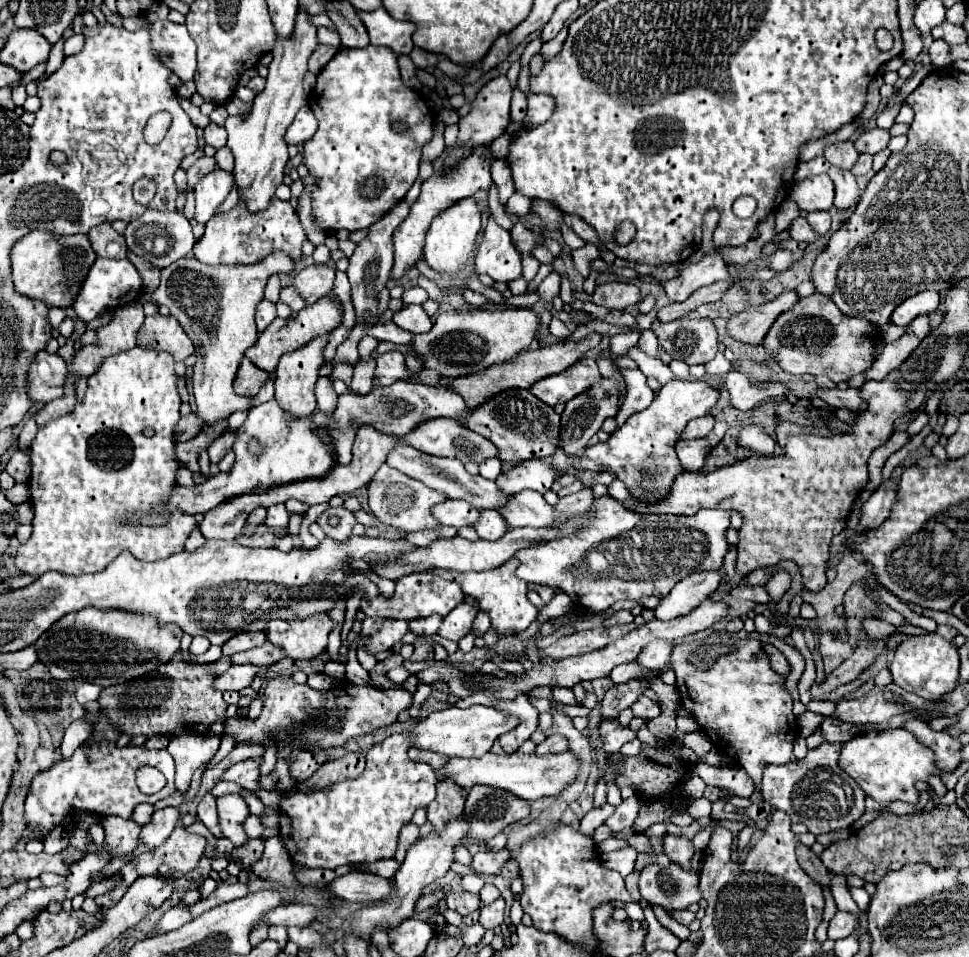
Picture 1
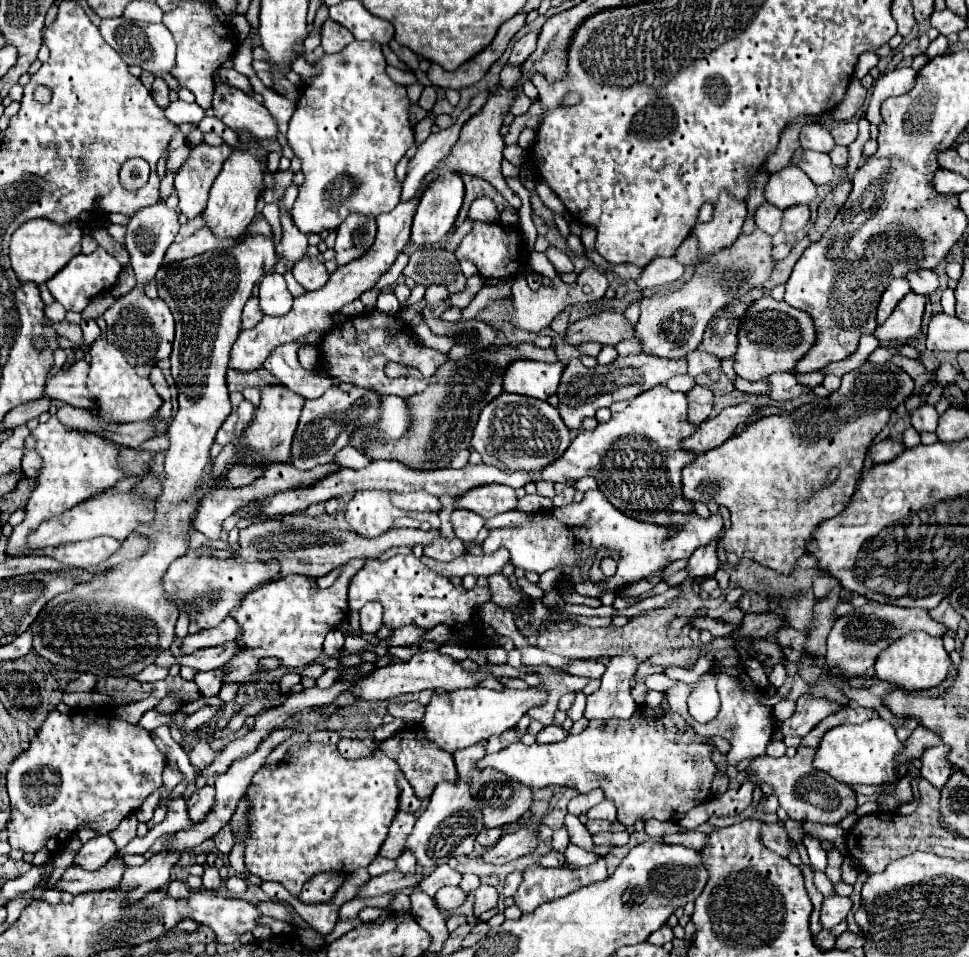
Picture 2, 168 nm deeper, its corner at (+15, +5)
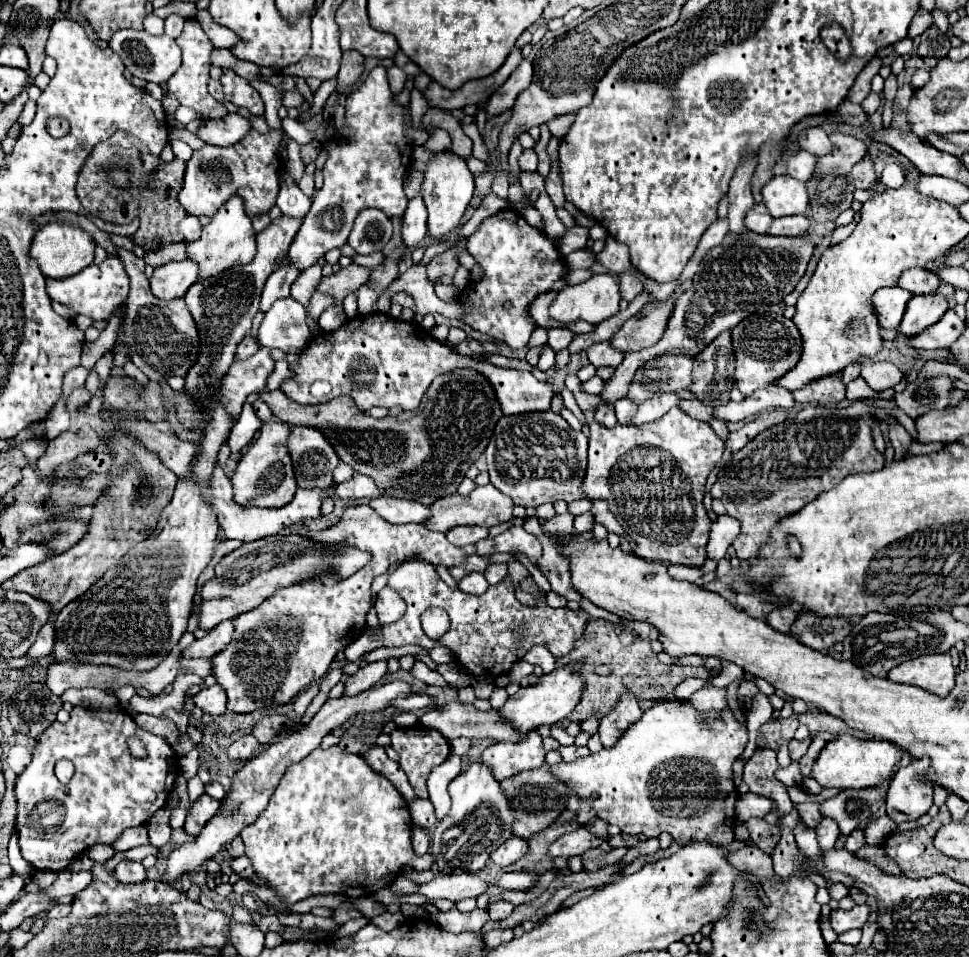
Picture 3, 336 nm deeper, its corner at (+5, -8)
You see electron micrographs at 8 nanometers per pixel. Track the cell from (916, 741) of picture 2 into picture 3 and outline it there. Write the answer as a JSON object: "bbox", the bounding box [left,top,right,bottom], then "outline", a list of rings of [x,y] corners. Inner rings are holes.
{"bbox":[886,758,932,822],"outline":[[[914,758],[908,766],[900,768],[890,780],[886,808],[894,822],[918,820],[932,806],[932,782],[924,780],[930,768],[930,758]]]}

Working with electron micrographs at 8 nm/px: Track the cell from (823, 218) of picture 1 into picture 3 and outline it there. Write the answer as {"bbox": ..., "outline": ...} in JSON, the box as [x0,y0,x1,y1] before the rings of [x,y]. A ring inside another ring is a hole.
{"bbox":[770,216,810,238],"outline":[[[786,216],[786,218],[778,218],[772,222],[770,226],[770,234],[772,236],[798,236],[804,238],[808,234],[810,228],[810,218],[808,216]]]}

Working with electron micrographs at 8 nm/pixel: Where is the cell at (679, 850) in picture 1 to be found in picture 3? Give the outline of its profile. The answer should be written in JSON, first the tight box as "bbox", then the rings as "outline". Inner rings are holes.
{"bbox":[728,844,778,878],"outline":[[[754,844],[738,850],[738,852],[730,852],[728,862],[742,870],[742,872],[750,872],[752,876],[758,878],[778,878],[772,870],[772,858],[768,854],[762,854]]]}

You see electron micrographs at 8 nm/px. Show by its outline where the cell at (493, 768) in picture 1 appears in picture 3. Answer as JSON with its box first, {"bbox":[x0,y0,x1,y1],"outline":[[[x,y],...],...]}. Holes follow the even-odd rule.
{"bbox":[544,700,748,844],"outline":[[[664,700],[644,710],[644,716],[630,724],[612,748],[602,748],[596,754],[578,758],[574,762],[544,764],[546,770],[568,788],[576,790],[582,802],[596,810],[598,816],[606,818],[608,824],[620,826],[624,834],[660,836],[662,832],[672,834],[676,842],[714,842],[726,844],[734,840],[734,802],[736,786],[732,782],[732,764],[744,752],[748,742],[746,726],[738,724],[730,710],[722,714],[710,714],[706,720],[698,718],[698,712],[680,700]]]}

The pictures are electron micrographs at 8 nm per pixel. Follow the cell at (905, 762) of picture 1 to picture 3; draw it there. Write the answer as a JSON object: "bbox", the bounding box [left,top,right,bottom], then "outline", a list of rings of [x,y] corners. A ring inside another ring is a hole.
{"bbox":[812,736,902,788],"outline":[[[840,736],[824,746],[812,768],[812,778],[824,788],[876,788],[892,776],[892,768],[900,764],[900,758],[902,748],[894,742]]]}

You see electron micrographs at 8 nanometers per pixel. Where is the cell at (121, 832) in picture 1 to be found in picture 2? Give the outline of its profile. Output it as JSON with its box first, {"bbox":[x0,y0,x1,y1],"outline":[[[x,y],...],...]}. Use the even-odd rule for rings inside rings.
{"bbox":[74,835,116,871],"outline":[[[98,835],[82,845],[74,859],[74,865],[86,871],[98,871],[104,863],[108,863],[108,859],[114,857],[114,853],[116,853],[114,841],[108,835]]]}

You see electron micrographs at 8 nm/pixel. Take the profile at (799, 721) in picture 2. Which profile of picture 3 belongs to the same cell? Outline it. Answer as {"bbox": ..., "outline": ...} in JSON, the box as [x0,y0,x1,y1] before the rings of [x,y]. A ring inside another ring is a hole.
{"bbox":[790,738,812,760],"outline":[[[806,738],[804,742],[790,740],[790,756],[792,756],[792,760],[800,760],[800,758],[806,754],[806,750],[808,750],[810,742],[812,742],[812,738]]]}

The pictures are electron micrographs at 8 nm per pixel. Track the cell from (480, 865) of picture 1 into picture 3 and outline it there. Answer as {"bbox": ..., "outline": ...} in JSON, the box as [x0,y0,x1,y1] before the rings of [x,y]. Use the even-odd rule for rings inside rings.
{"bbox":[548,828,606,858],"outline":[[[578,828],[576,832],[564,834],[558,840],[554,840],[550,844],[550,848],[548,848],[548,856],[550,858],[558,858],[558,856],[564,856],[564,858],[578,856],[578,854],[584,854],[586,850],[590,850],[590,848],[600,846],[604,840],[606,838],[598,838],[598,836],[590,834],[584,828]]]}

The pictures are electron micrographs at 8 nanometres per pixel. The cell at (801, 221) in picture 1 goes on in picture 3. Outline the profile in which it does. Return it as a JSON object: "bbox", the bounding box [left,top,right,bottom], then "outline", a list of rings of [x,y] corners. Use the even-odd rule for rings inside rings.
{"bbox":[746,204,774,234],"outline":[[[754,204],[750,214],[746,214],[746,228],[754,230],[756,234],[768,234],[768,228],[772,222],[774,222],[774,218],[770,216],[770,212],[764,204]]]}

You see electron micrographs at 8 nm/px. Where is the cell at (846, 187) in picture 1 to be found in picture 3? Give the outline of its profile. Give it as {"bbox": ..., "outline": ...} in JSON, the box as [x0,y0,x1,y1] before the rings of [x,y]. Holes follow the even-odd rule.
{"bbox":[788,150,818,182],"outline":[[[800,150],[788,158],[788,174],[800,182],[808,182],[818,172],[818,158],[806,150]]]}

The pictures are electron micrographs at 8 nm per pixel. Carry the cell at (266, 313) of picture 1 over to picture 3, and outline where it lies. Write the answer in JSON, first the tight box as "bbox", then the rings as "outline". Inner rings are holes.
{"bbox":[238,334,260,358],"outline":[[[248,334],[248,336],[240,342],[240,346],[238,346],[238,358],[248,358],[248,356],[256,354],[258,350],[260,350],[258,340],[256,340],[252,334]]]}

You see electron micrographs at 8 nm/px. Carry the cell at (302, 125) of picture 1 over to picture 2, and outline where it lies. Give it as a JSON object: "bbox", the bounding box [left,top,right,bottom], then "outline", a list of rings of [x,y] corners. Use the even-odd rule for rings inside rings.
{"bbox":[214,83,278,139],"outline":[[[220,83],[214,93],[214,115],[230,129],[248,129],[256,137],[276,139],[278,127],[264,105],[240,89]]]}

